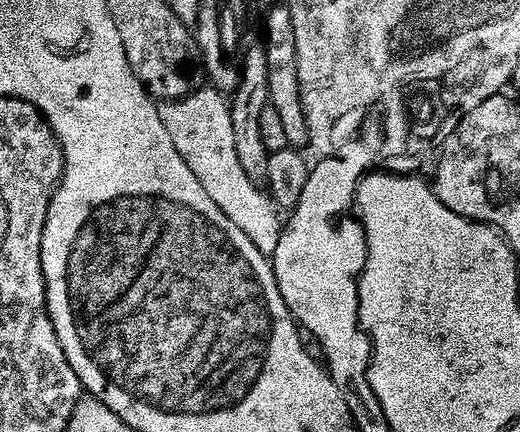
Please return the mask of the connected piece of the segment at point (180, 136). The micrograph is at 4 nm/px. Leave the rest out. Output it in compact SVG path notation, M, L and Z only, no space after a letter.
M214 87L196 88L188 97L179 101L165 101L159 105L161 123L165 123L165 131L169 131L169 139L173 139L173 147L177 147L177 155L189 163L189 171L197 175L201 187L209 194L209 199L221 207L221 211L235 226L241 227L249 239L253 239L253 247L261 252L273 255L277 251L277 243L281 243L284 222L279 222L281 209L272 201L269 192L245 175L240 160L237 159L236 140L233 139L233 119L228 98Z

